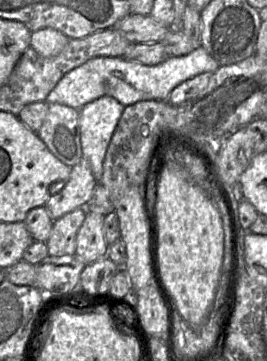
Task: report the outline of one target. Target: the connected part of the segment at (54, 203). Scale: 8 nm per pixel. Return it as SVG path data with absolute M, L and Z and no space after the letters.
M85 158L71 168L66 186L57 194L51 195L44 207L53 220L79 208L85 208L93 197L97 181L91 166Z

